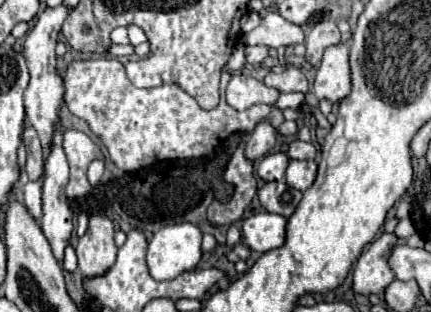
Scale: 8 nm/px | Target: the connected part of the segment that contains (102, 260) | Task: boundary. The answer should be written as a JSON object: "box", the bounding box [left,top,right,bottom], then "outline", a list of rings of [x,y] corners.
{"box":[75,215,117,279],"outline":[[[91,215],[89,229],[83,237],[79,237],[79,245],[75,247],[75,251],[79,257],[79,271],[85,279],[109,271],[117,257],[117,245],[113,241],[113,223],[103,215]]]}

